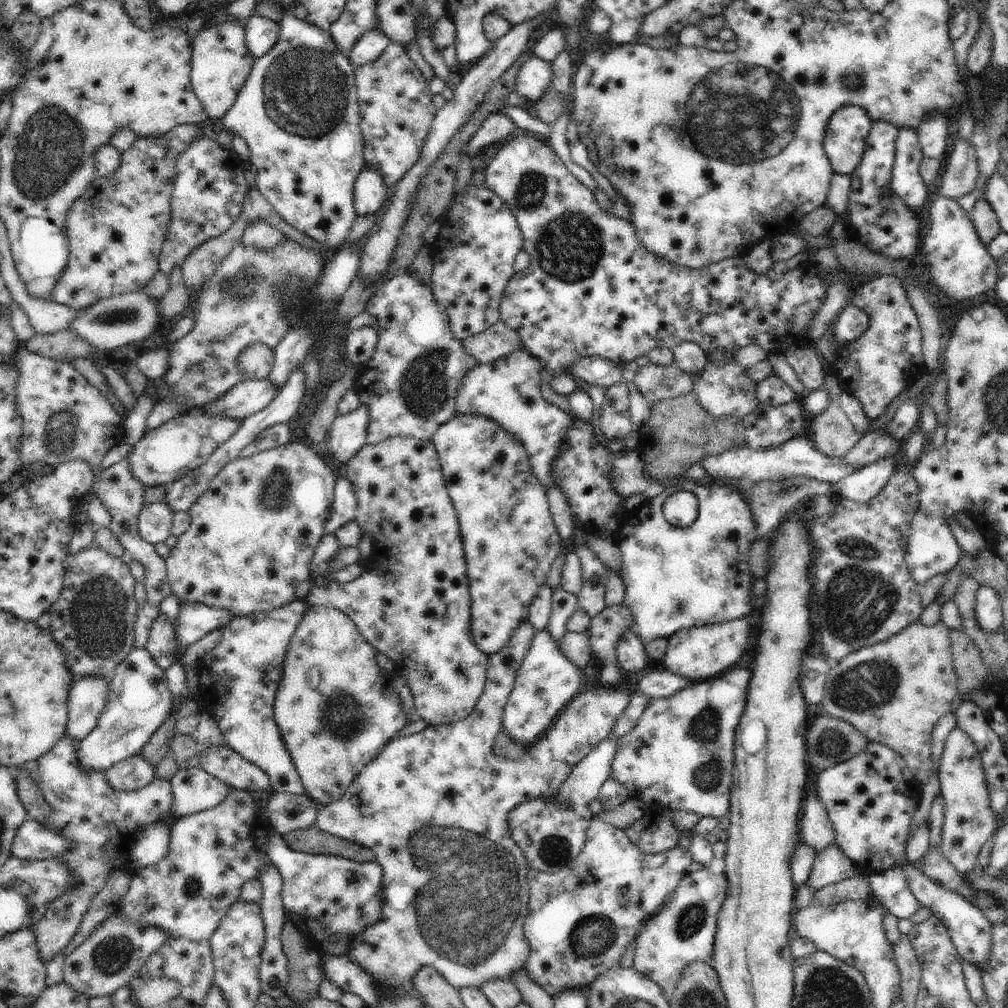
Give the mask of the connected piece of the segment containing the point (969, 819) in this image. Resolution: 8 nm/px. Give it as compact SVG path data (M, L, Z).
M954 727L948 733L939 760L939 794L945 802L942 840L939 847L960 876L964 876L979 866L978 852L986 844L986 840L994 836L998 822L995 812L991 809L985 770L972 737L960 727Z

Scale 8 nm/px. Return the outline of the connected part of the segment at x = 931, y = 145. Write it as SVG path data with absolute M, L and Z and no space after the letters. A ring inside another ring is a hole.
M940 113L929 115L921 121L917 135L924 156L943 161L946 159L948 118Z

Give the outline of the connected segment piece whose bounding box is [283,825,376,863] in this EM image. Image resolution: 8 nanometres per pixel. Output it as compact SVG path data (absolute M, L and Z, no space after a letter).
M316 825L307 830L295 830L283 836L285 843L294 851L311 855L334 855L361 863L374 863L374 851L354 841L332 836Z

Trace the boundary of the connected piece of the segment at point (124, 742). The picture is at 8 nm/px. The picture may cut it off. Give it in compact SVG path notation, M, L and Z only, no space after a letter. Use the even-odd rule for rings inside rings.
M134 647L108 685L107 701L97 724L76 748L79 764L86 771L107 771L117 762L140 754L152 735L171 717L177 702L170 692L165 670L154 662L147 649Z

